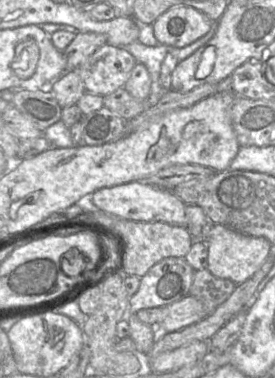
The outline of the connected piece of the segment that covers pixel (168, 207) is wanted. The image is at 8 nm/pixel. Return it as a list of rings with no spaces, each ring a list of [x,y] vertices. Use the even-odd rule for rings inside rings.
[[[133,181],[96,190],[90,197],[91,204],[98,209],[119,218],[140,222],[166,222],[187,226],[186,204],[172,190],[162,186]]]

